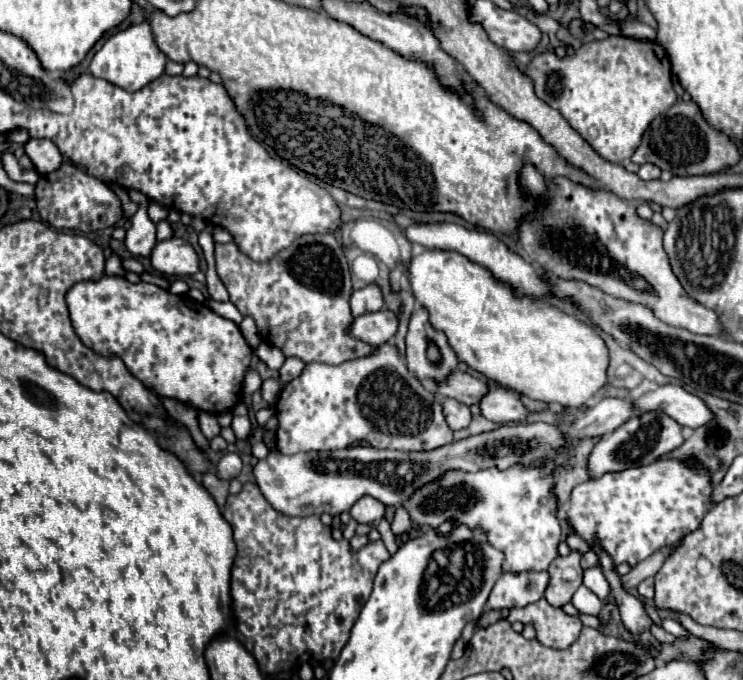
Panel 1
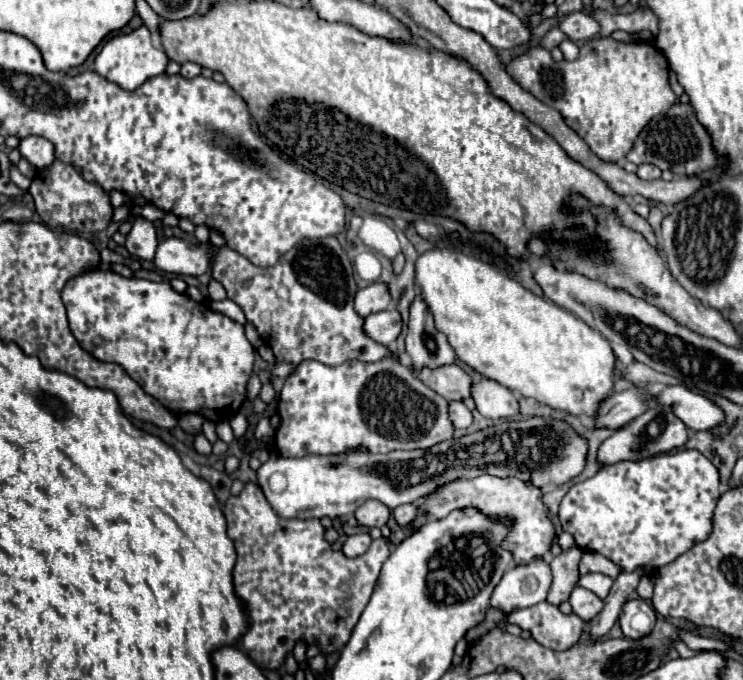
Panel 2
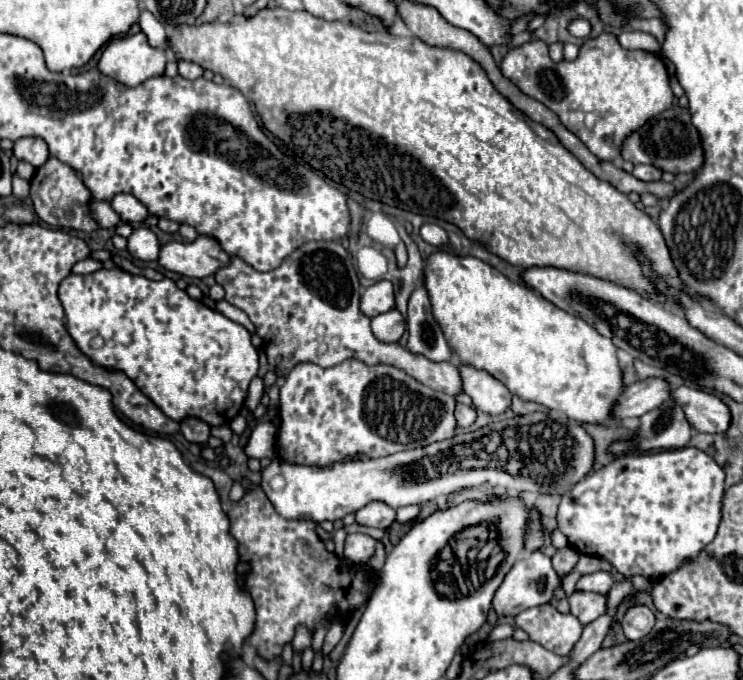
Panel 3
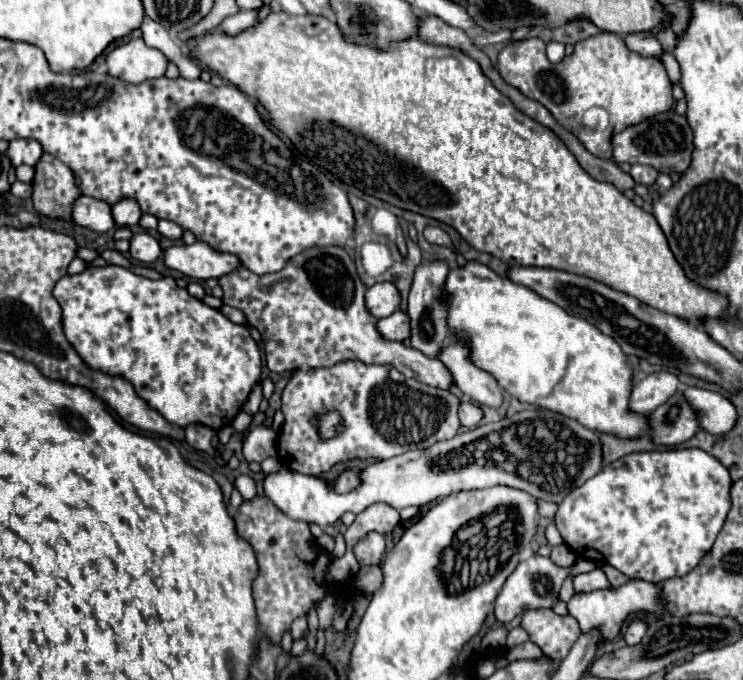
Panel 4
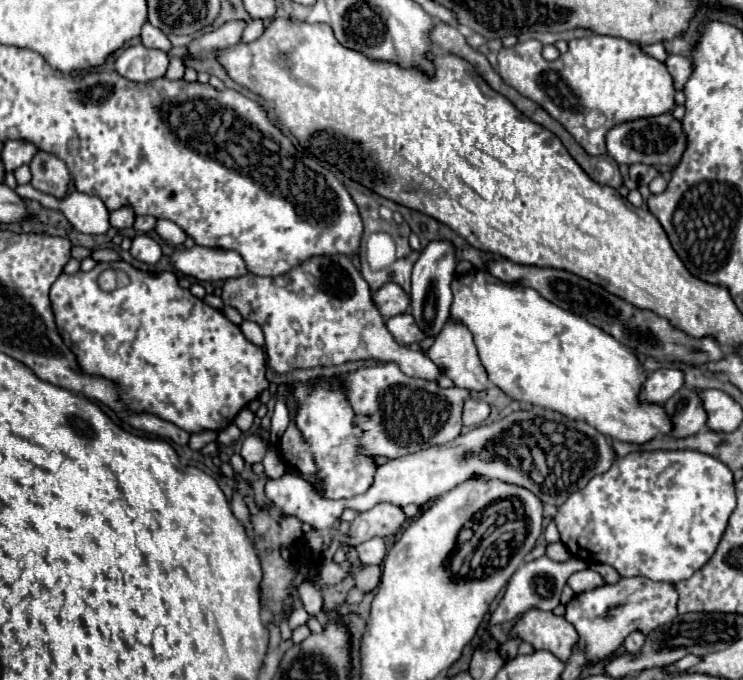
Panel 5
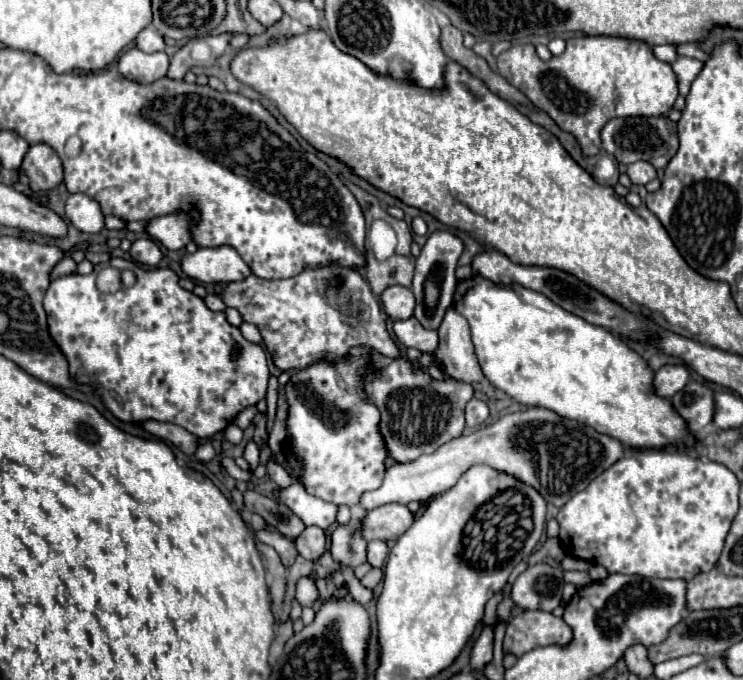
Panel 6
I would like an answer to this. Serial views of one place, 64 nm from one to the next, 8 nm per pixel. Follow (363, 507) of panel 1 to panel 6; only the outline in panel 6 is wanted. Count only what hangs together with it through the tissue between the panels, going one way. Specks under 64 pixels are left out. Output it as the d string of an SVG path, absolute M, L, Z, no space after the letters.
M384 504L364 514L364 540L392 540L414 522L414 514L402 504Z

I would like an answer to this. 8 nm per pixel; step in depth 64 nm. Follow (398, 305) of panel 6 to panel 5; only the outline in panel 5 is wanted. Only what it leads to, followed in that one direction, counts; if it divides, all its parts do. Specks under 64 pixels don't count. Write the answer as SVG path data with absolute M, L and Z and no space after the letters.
M388 282L382 288L378 288L376 292L372 292L372 300L384 318L392 318L396 314L406 312L406 308L410 304L408 294L398 284L392 284L392 282Z

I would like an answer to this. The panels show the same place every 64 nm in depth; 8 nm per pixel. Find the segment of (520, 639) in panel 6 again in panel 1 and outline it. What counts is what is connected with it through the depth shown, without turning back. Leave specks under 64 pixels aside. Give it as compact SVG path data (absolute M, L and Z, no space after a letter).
M540 598L538 602L526 604L522 608L512 608L508 614L508 620L534 624L538 642L558 650L574 644L582 630L582 622L578 618L564 614L562 608L550 606L544 598Z

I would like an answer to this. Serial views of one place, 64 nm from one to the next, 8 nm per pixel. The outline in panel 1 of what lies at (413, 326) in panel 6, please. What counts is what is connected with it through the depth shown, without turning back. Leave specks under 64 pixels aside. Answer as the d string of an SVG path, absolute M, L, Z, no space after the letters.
M378 310L354 318L348 328L348 334L370 346L380 346L396 334L396 328L398 328L396 314L390 310Z

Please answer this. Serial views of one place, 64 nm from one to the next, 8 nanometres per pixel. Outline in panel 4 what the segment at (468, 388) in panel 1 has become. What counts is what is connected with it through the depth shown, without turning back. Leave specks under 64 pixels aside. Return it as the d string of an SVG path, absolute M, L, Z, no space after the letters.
M306 248L304 252L296 254L280 272L258 276L250 272L248 268L240 266L236 272L224 274L218 278L218 284L224 290L222 302L228 306L234 306L242 310L252 326L258 328L264 352L266 352L266 364L272 372L292 372L296 368L330 368L342 360L360 360L364 364L390 364L396 370L400 370L404 376L420 380L428 386L436 386L442 390L448 390L454 380L452 374L440 360L432 360L424 356L422 352L416 352L414 348L404 346L402 342L390 342L384 340L376 330L376 318L366 310L364 306L364 292L366 286L360 282L354 260L344 248Z

